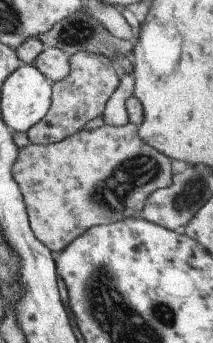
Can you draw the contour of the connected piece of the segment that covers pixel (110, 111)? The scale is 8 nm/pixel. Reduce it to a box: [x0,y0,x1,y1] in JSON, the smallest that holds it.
[103,72,136,126]

